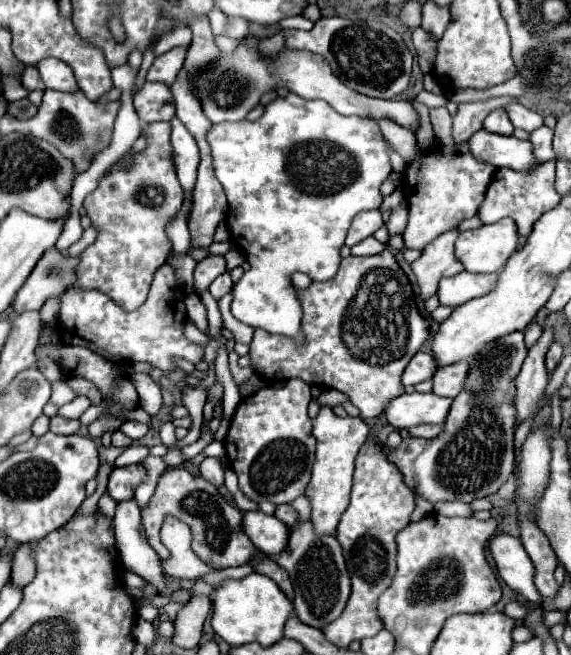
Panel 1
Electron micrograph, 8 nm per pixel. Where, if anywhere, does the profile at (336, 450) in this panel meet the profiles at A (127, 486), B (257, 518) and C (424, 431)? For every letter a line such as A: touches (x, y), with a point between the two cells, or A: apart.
A: apart
B: apart
C: apart

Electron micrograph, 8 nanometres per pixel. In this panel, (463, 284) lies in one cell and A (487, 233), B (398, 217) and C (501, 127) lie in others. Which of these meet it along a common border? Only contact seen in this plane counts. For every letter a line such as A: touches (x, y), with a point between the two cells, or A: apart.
A: touches (480, 272)
B: apart
C: apart

